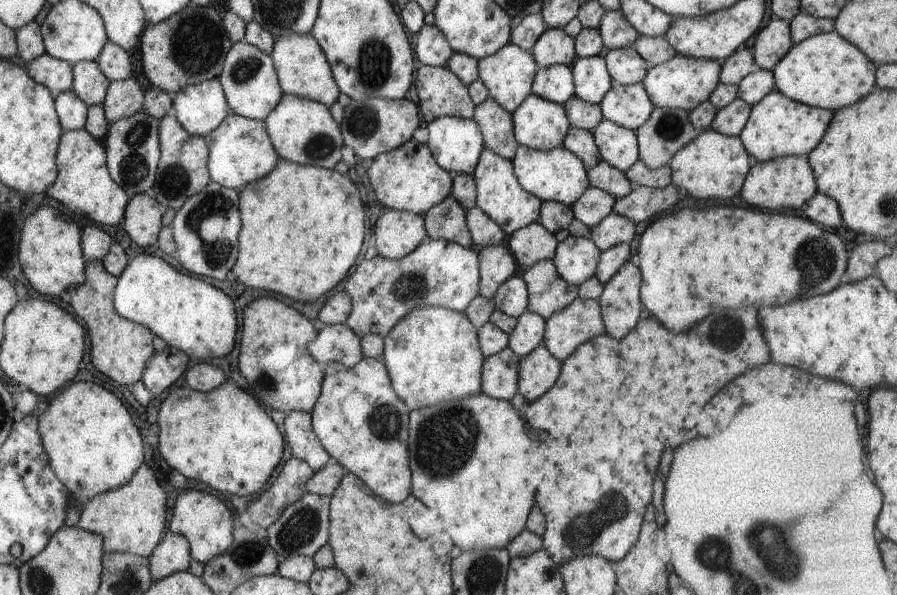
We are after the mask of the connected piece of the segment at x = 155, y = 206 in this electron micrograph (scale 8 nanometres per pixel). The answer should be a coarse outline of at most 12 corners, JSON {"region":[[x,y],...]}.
{"region":[[151,193],[131,197],[120,224],[142,248],[157,244],[167,208]]}

